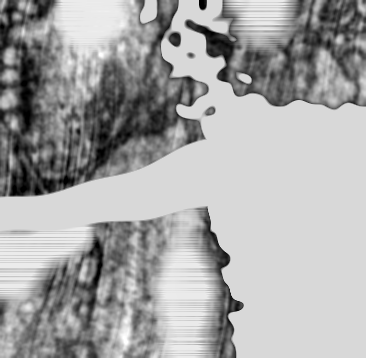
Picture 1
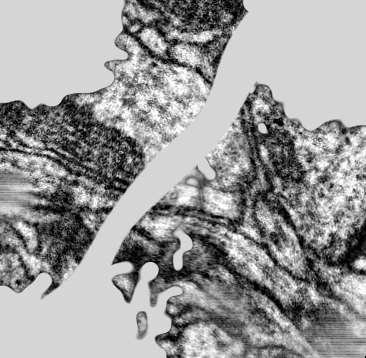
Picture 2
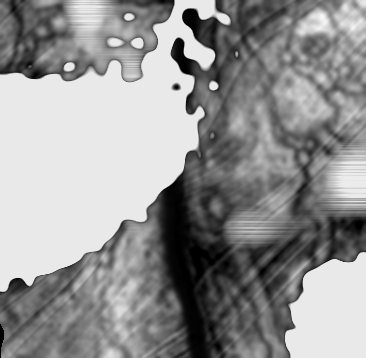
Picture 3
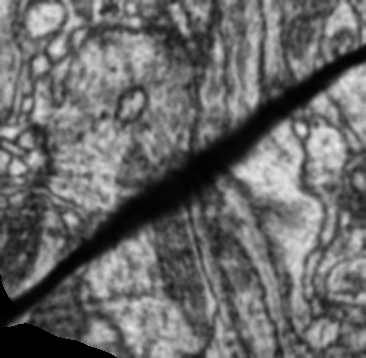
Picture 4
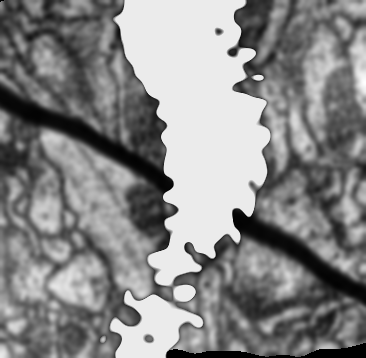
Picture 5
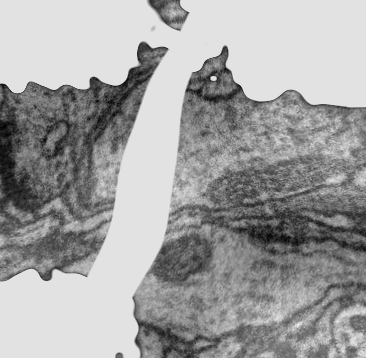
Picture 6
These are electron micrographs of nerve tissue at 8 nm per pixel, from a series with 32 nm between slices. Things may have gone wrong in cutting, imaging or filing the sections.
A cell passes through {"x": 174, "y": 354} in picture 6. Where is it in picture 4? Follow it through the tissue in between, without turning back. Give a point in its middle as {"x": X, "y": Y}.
{"x": 321, "y": 104}

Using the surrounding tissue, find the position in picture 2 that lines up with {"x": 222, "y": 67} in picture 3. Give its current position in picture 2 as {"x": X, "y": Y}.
{"x": 272, "y": 310}

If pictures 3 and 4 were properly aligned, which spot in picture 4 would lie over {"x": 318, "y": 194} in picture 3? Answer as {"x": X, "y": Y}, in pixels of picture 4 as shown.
{"x": 321, "y": 174}

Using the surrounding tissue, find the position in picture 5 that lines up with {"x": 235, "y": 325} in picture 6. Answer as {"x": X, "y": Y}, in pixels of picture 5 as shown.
{"x": 65, "y": 180}

